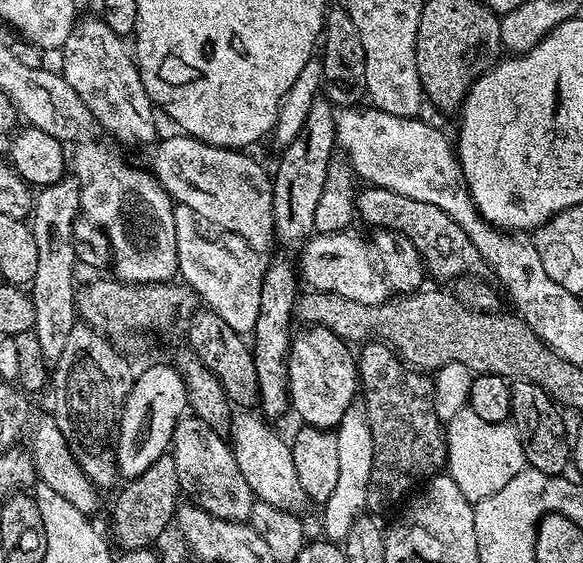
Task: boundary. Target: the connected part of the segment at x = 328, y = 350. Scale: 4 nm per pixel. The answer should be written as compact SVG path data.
M308 325L292 338L292 347L288 350L288 393L291 408L301 418L303 424L319 429L335 430L342 415L354 404L358 397L358 357L351 353L349 342L343 341L334 331L321 325Z

